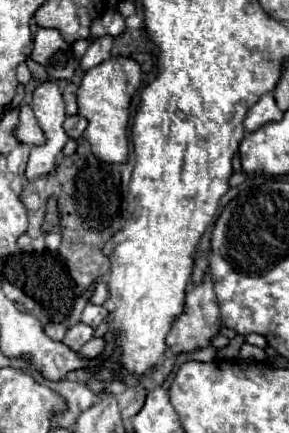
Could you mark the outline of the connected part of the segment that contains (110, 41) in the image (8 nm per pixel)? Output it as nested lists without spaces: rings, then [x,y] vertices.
[[[104,35],[104,37],[94,39],[92,47],[90,47],[90,49],[86,51],[86,55],[80,59],[82,69],[88,71],[88,69],[96,67],[98,63],[106,61],[106,59],[110,57],[110,49],[112,49],[112,45],[114,45],[114,39],[116,39],[116,37],[112,37],[112,35]]]

